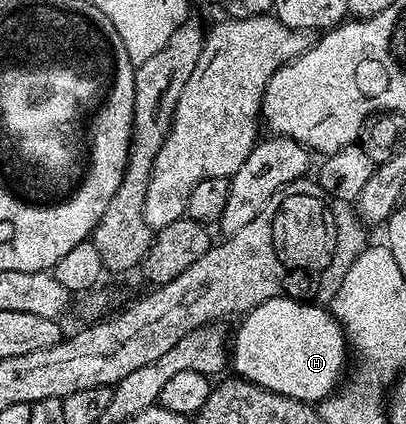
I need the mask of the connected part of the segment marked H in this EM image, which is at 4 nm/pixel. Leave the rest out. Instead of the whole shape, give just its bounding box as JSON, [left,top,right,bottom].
[231,295,347,403]

